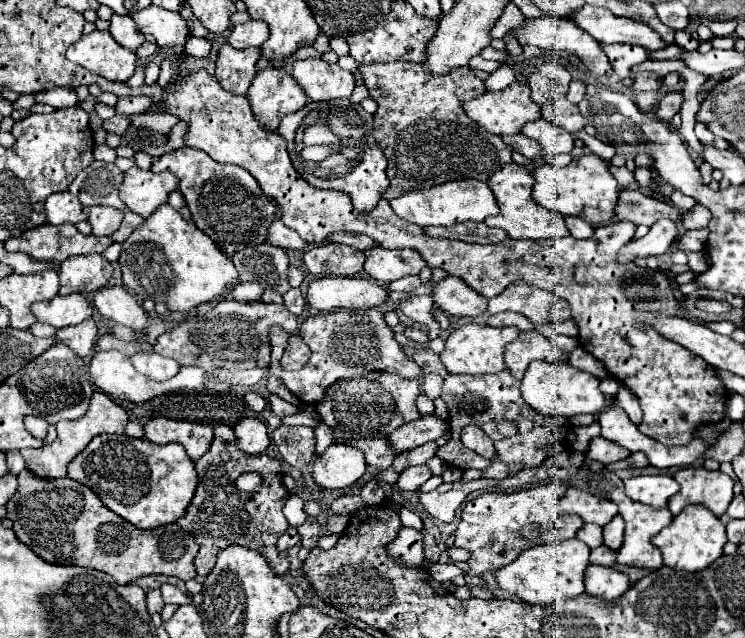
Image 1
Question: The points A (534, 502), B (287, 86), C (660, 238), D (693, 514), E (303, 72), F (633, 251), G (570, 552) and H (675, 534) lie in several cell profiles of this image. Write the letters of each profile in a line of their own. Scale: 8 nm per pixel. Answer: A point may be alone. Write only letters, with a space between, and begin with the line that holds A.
A
B
C F
D H
E
G

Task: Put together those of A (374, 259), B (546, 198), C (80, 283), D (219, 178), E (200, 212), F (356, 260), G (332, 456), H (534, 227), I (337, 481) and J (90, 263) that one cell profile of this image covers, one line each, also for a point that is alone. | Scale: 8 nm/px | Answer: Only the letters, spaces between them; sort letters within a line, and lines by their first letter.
A
B
C J
D E
F
G I
H

